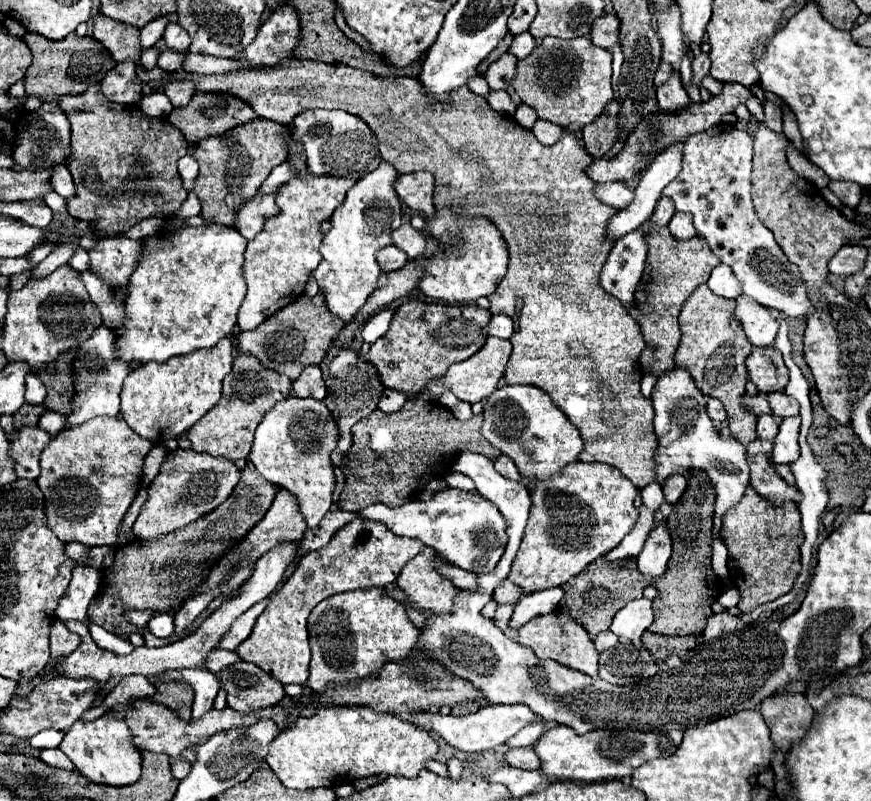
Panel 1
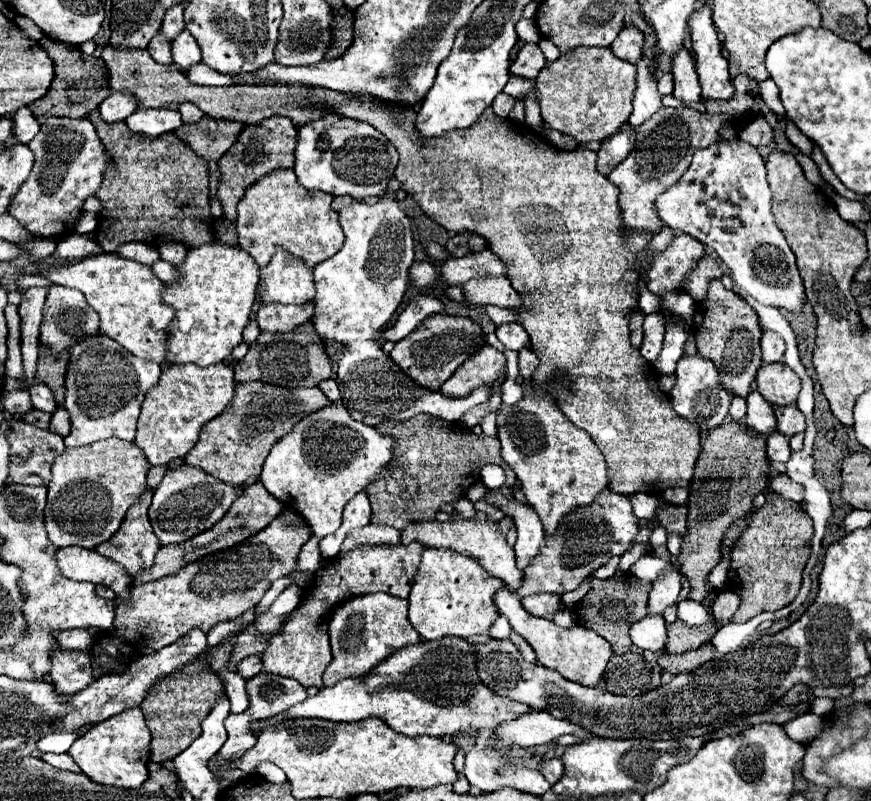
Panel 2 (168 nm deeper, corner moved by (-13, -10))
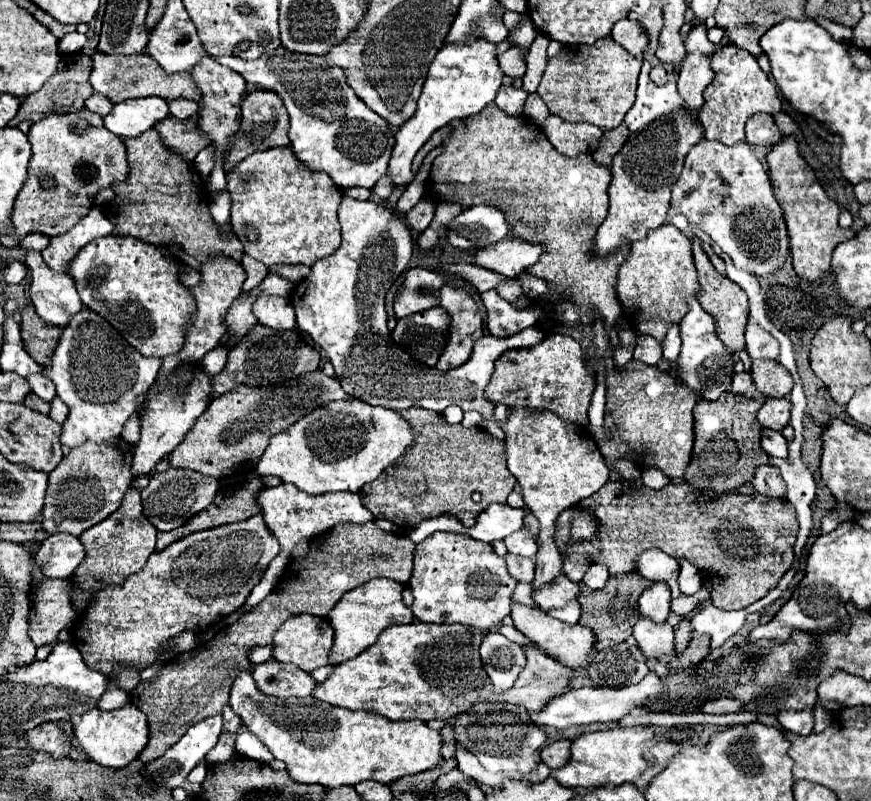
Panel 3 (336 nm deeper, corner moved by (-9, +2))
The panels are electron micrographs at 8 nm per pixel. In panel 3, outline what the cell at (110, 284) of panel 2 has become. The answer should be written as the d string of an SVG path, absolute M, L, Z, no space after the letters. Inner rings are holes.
M106 236L96 238L88 246L84 246L72 260L68 272L76 282L80 300L88 308L98 312L104 320L108 320L126 338L128 344L132 344L142 356L164 358L182 350L188 320L196 312L196 300L192 292L184 284L180 284L180 268L182 262L166 246L154 246L130 236Z

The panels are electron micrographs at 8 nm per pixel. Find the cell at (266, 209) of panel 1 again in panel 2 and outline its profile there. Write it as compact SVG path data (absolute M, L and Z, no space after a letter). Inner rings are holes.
M292 168L276 170L252 184L238 202L238 244L256 260L258 266L266 266L270 262L276 246L284 246L292 256L302 258L308 266L316 266L334 256L344 242L338 214L330 210L330 202L330 194L312 192L300 186Z

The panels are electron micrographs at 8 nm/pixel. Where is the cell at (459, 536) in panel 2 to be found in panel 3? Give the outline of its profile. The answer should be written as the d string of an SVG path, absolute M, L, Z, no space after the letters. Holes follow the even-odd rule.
M508 554L506 564L508 564L510 576L516 578L518 582L532 582L534 580L534 560L532 558Z

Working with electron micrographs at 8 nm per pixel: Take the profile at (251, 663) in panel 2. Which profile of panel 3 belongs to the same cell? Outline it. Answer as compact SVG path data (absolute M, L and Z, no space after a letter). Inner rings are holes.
M256 646L256 648L252 648L252 652L250 652L250 662L252 664L260 664L260 662L268 662L268 660L272 660L274 656L272 656L272 646Z

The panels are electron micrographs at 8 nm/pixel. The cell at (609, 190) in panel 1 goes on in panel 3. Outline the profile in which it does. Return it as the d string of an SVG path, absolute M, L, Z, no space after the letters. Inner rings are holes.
M700 140L688 152L684 170L672 188L672 206L698 224L732 262L754 274L764 276L776 272L788 254L788 234L770 178L756 158L750 144L724 146L716 140Z

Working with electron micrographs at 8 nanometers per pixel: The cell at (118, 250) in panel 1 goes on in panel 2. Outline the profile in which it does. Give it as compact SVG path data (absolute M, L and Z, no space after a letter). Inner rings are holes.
M156 260L154 264L150 264L150 268L152 268L154 276L160 278L162 282L166 282L166 284L170 284L170 282L176 280L176 268L172 264L164 262L164 260Z

